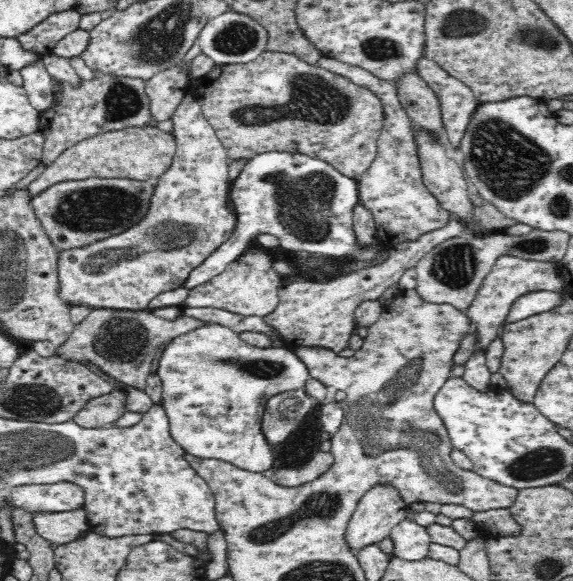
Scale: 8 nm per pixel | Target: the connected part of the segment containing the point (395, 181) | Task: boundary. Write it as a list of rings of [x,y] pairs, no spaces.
[[[322,56],[317,64],[375,92],[384,105],[383,127],[378,138],[376,159],[368,170],[356,179],[359,186],[359,202],[373,215],[375,227],[382,240],[388,247],[396,247],[402,242],[418,240],[423,234],[446,226],[452,215],[440,206],[436,197],[423,183],[413,122],[397,98],[395,82],[380,80],[359,66],[352,66],[335,58]]]

